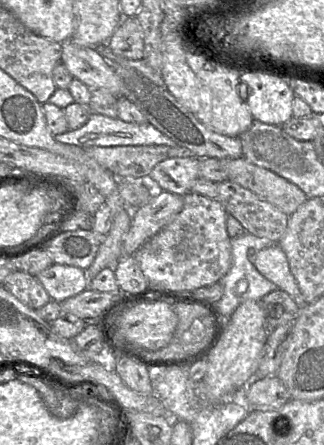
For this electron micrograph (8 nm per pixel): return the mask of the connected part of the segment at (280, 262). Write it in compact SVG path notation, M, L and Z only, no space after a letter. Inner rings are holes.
M272 244L261 250L249 249L247 257L256 269L278 289L288 293L300 310L306 305L303 294L294 278L288 259L278 244Z

